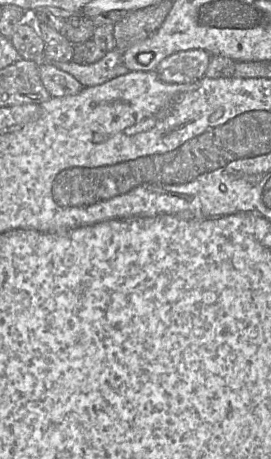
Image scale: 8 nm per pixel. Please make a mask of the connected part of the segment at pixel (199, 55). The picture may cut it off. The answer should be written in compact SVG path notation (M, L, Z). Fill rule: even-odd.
M202 49L177 52L156 68L159 79L167 84L186 84L205 76L212 55Z

